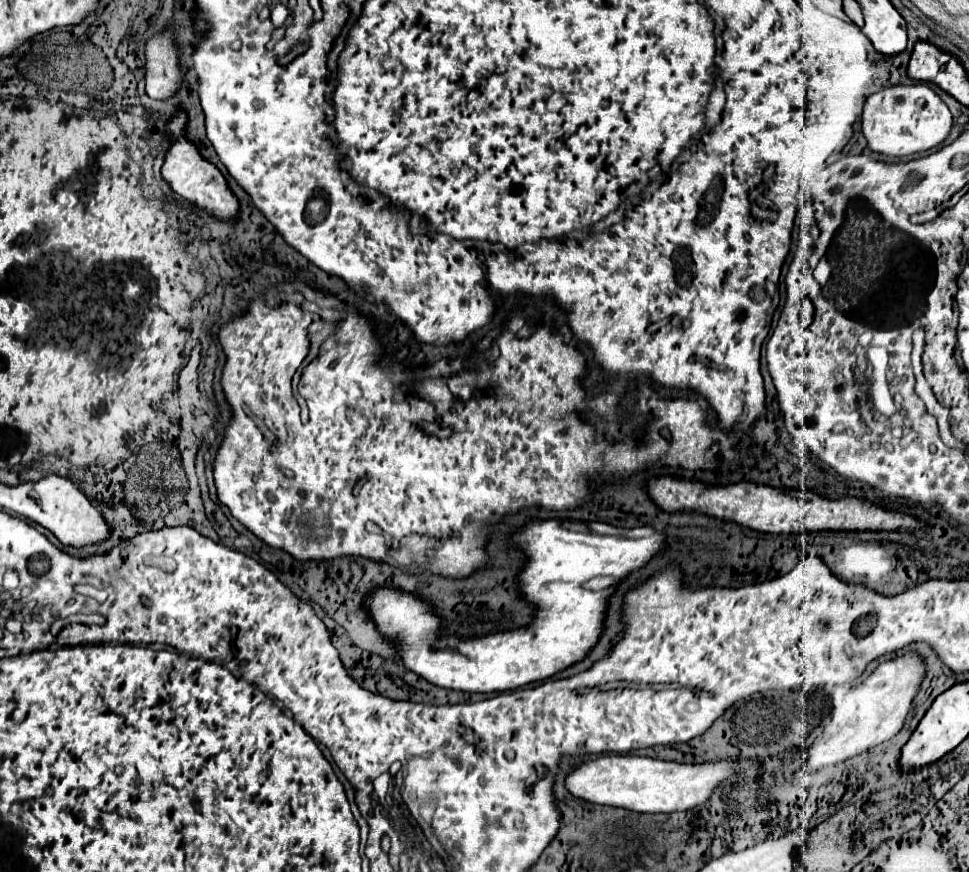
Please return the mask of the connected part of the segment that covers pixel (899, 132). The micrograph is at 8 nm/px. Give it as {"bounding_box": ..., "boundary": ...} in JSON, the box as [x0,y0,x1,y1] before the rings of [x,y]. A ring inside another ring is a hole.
{"bounding_box":[863,86,951,156],"boundary":[[[889,86],[871,94],[863,106],[863,134],[873,152],[887,156],[911,156],[941,144],[951,128],[951,112],[945,102],[927,86]]]}

